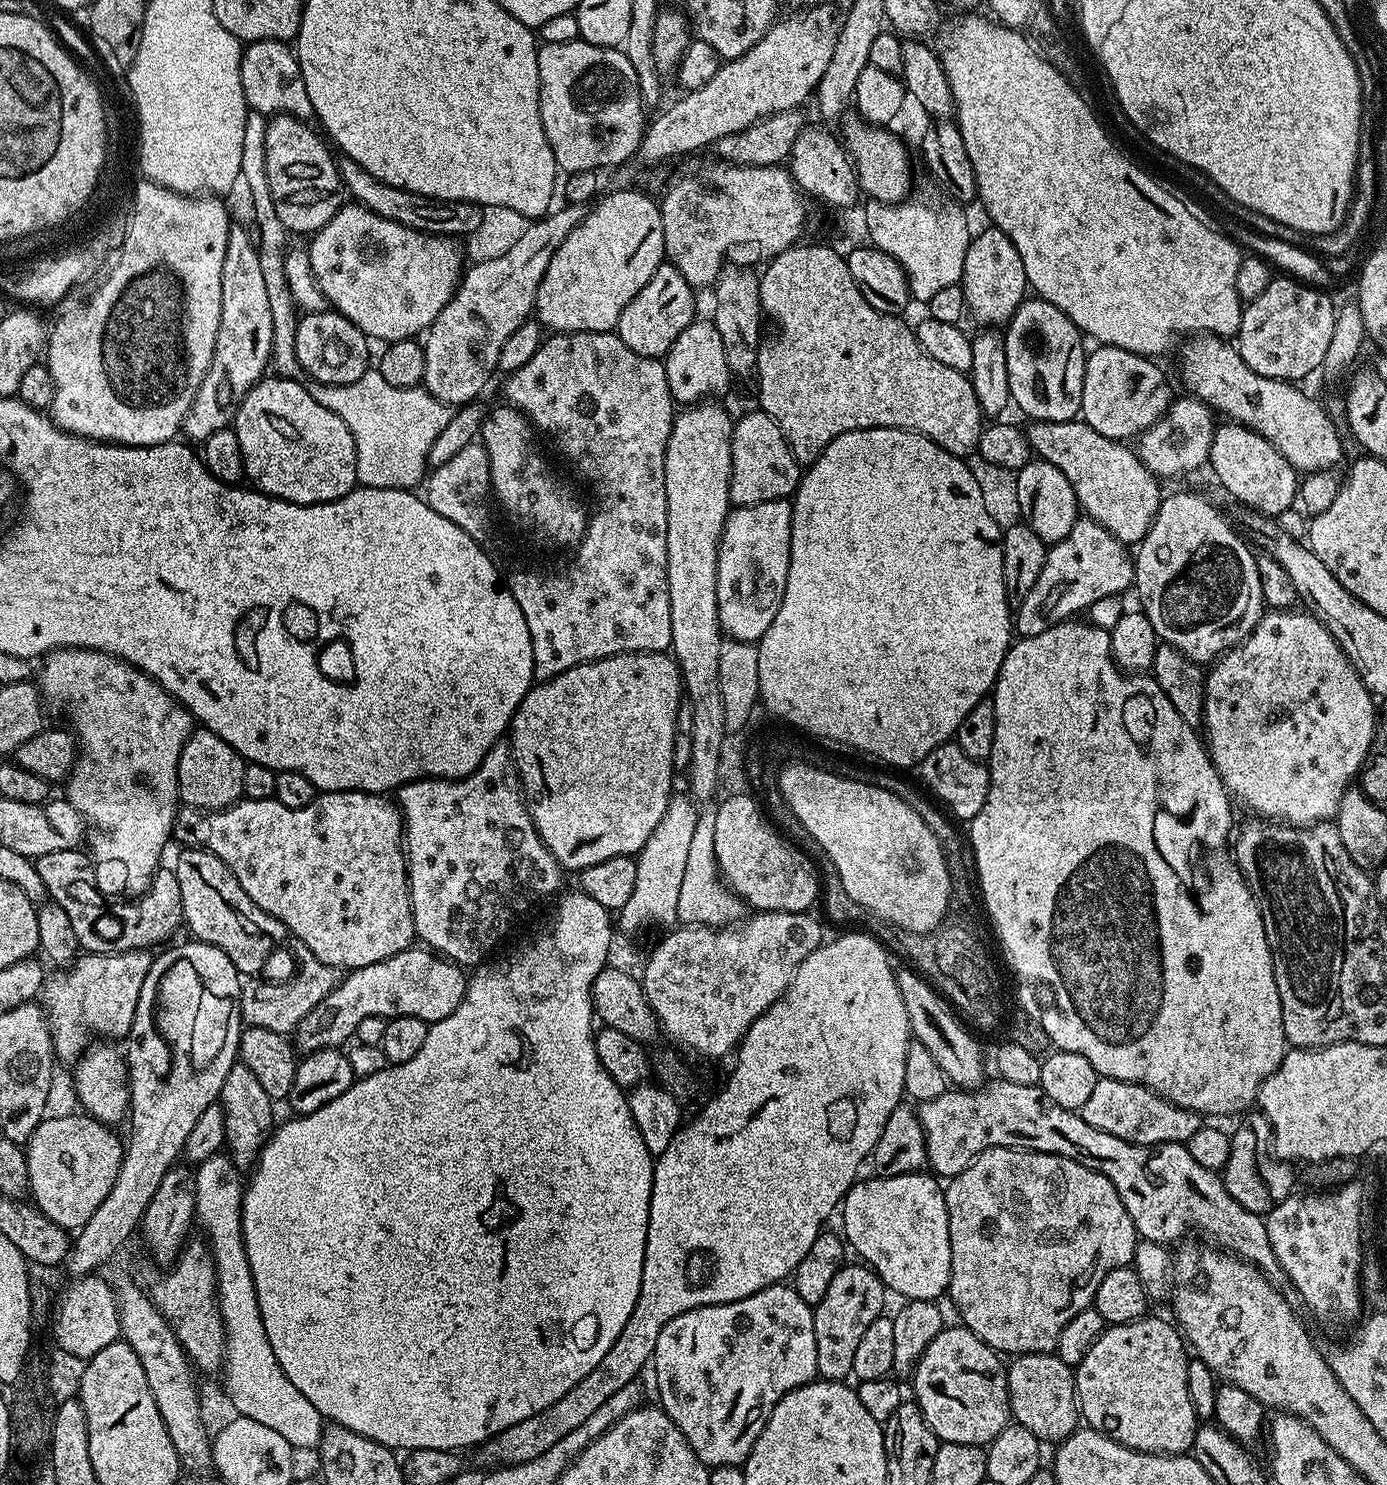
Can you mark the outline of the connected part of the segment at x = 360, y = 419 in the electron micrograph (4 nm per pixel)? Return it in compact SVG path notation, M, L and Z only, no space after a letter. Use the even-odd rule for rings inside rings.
M370 370L358 378L358 382L349 384L318 384L307 385L308 393L314 402L322 402L326 410L334 410L346 426L350 426L350 434L354 434L356 447L356 478L366 488L406 488L415 489L425 479L430 465L428 455L434 440L442 433L450 422L453 409L444 404L427 391L424 386L418 388L399 388L390 386L386 378L378 370Z

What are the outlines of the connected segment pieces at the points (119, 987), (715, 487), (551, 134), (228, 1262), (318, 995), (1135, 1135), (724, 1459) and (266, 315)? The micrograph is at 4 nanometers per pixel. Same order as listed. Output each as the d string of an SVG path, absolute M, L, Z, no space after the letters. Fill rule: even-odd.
M148 950L118 952L115 956L84 954L45 979L42 1007L47 1013L57 1061L79 1060L93 1043L92 1036L105 1036L108 1042L120 1042L127 1037L142 994L142 982L146 982L153 959Z
M701 402L699 404L690 404L681 407L675 413L670 430L670 438L666 446L664 455L664 481L666 482L666 578L670 586L670 634L672 635L671 655L674 657L678 667L680 667L680 679L686 699L686 705L692 714L692 756L691 764L688 769L690 776L691 795L697 800L706 800L717 791L720 748L722 740L727 735L724 726L724 709L722 707L722 696L720 686L718 686L718 658L722 654L722 642L725 637L720 631L718 622L718 546L722 538L722 530L726 526L726 518L730 511L730 501L728 499L728 487L730 486L730 474L732 473L732 425L733 417L728 417L726 409L720 405L720 402Z
M579 38L560 40L557 44L541 43L538 48L538 78L542 130L550 150L554 150L556 166L561 173L611 169L627 164L635 157L644 137L646 105L638 86L638 74L634 74L634 66L630 66L630 58L626 58L623 50L594 46Z
M217 1154L206 1158L195 1165L196 1174L196 1218L195 1223L201 1228L203 1239L212 1253L212 1261L216 1267L216 1301L220 1307L220 1317L224 1323L224 1392L232 1403L232 1412L237 1416L254 1418L254 1422L262 1422L269 1430L282 1434L286 1442L294 1450L300 1448L315 1449L319 1445L326 1427L326 1421L318 1410L314 1410L302 1390L282 1374L282 1366L278 1366L278 1358L274 1358L274 1350L270 1350L270 1338L266 1338L266 1326L262 1326L262 1314L258 1310L258 1298L254 1290L254 1282L250 1274L248 1259L244 1257L244 1239L240 1225L240 1205L242 1203L242 1172L236 1167L231 1156Z
M301 947L300 965L296 968L296 973L289 978L285 984L271 984L264 978L252 978L247 981L240 989L240 1014L245 1025L262 1030L274 1030L285 1034L295 1033L302 1018L330 994L340 983L342 976L335 968L331 968L326 962L314 958L310 950Z
M1109 1076L1097 1079L1086 1106L1078 1111L1081 1118L1094 1126L1094 1130L1106 1130L1106 1134L1114 1134L1114 1138L1122 1138L1131 1144L1187 1145L1202 1125L1200 1113L1171 1104L1165 1096L1159 1096L1145 1084L1115 1080Z
M778 1283L738 1302L690 1310L671 1320L658 1334L650 1368L656 1371L659 1407L682 1430L694 1454L709 1469L743 1465L780 1399L817 1379L818 1350L814 1346L812 1310L813 1305L802 1302L795 1288Z
M232 226L226 238L226 258L222 258L222 318L218 322L214 358L186 414L183 435L188 435L189 441L202 442L210 438L210 434L229 427L236 419L242 398L246 398L248 391L269 371L271 358L270 298L266 298L260 250L257 241L252 241L246 229Z

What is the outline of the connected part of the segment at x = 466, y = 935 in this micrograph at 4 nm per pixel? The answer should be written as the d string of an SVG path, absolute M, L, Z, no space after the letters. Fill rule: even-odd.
M504 742L495 744L486 758L482 758L478 770L469 776L461 780L411 780L400 785L398 795L417 937L431 951L454 964L479 966L493 955L492 947L511 930L512 923L523 912L530 911L539 900L555 897L561 891L560 863L550 850L546 850L528 813L520 776L512 761L512 749Z

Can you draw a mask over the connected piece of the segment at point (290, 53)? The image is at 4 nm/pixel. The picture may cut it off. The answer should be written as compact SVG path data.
M251 41L241 53L240 77L242 78L243 94L247 98L251 111L260 112L265 116L290 115L303 121L307 121L313 115L310 94L306 94L306 84L302 79L301 66L297 62L295 51L285 41Z

